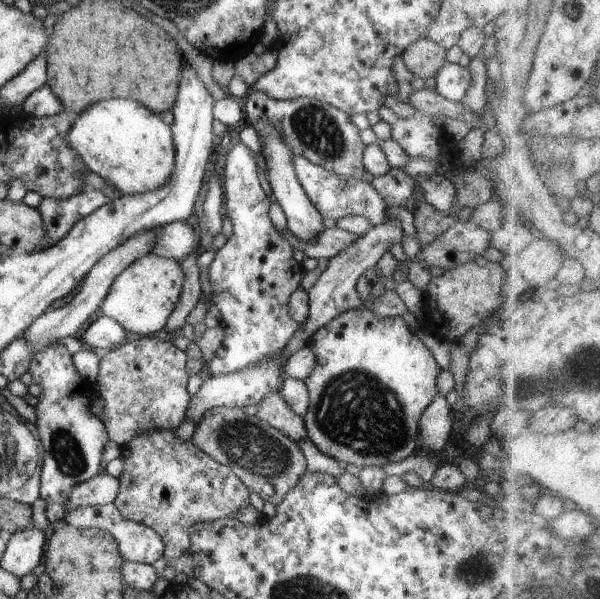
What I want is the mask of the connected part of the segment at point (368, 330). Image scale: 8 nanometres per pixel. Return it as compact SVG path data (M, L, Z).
M358 306L357 308L340 313L331 323L324 325L323 329L318 329L318 331L312 335L309 344L312 351L314 351L314 357L316 357L316 367L314 367L312 373L308 375L308 378L303 381L308 389L308 397L311 403L303 417L304 429L306 429L306 435L309 441L312 441L321 453L329 457L334 457L334 459L340 461L344 466L354 464L360 468L369 466L380 467L380 465L404 461L406 457L413 455L418 450L415 443L419 429L418 421L422 413L426 410L426 407L432 403L432 399L439 393L436 377L438 377L441 369L438 367L436 359L432 357L430 349L418 339L415 333L412 333L410 329L408 329L405 320L400 317L377 317L376 314L368 308Z

